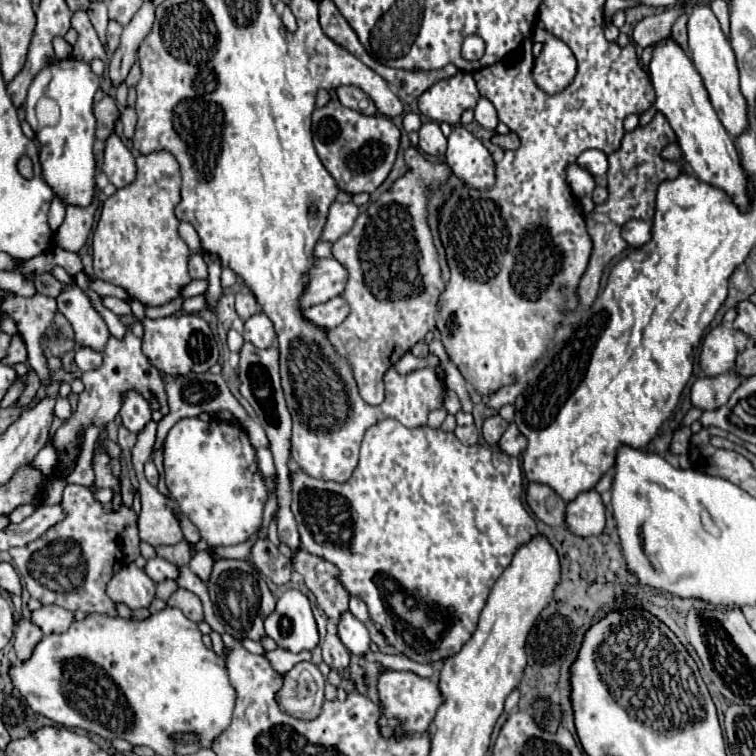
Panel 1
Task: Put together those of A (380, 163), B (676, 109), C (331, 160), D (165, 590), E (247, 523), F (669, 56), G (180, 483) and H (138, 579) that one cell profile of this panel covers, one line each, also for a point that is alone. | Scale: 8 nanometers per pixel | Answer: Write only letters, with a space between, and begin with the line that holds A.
A C
B F
D
E G
H

